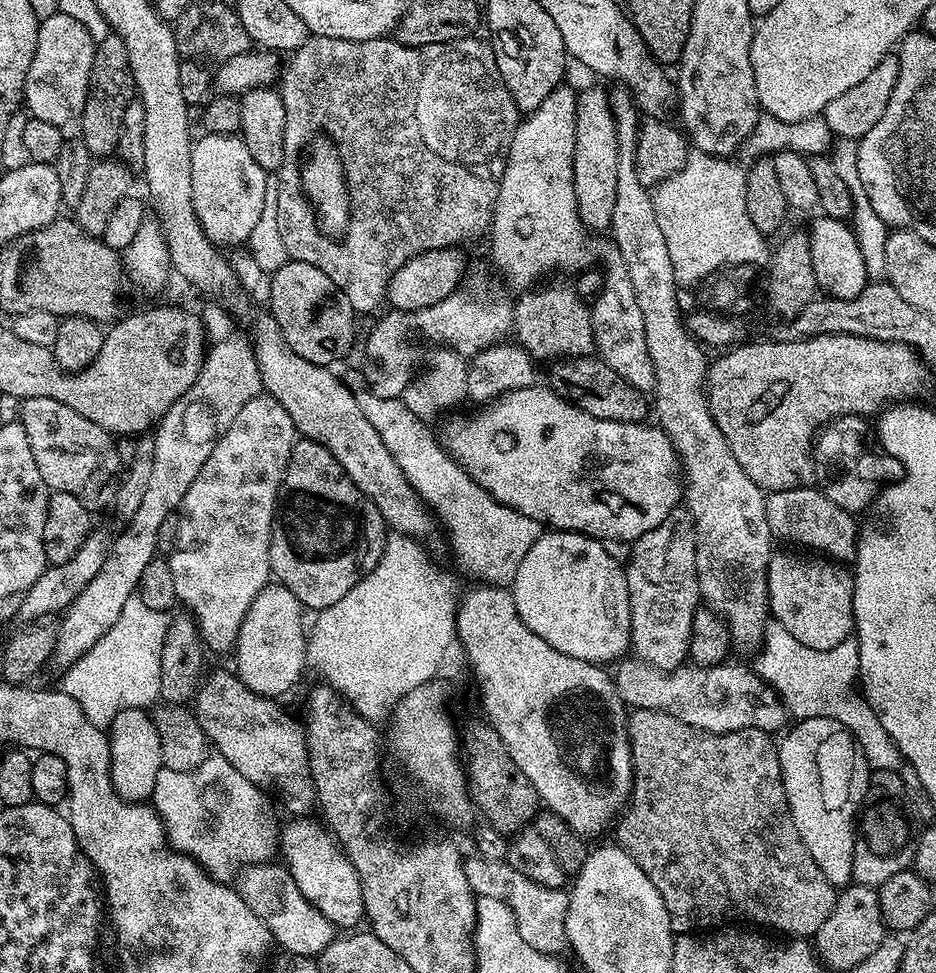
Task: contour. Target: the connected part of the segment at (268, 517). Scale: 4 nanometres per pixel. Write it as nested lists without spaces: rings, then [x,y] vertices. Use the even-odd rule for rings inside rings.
[[[261,394],[250,398],[242,406],[238,418],[222,434],[214,446],[206,466],[198,470],[198,478],[190,482],[186,498],[182,498],[178,509],[178,538],[174,550],[167,557],[170,574],[174,574],[174,590],[177,601],[185,604],[204,639],[205,649],[231,653],[236,647],[239,627],[246,618],[254,598],[270,583],[270,546],[272,545],[272,522],[276,518],[276,501],[280,498],[280,483],[286,474],[292,448],[298,433],[290,414],[282,410],[282,402],[273,396]]]

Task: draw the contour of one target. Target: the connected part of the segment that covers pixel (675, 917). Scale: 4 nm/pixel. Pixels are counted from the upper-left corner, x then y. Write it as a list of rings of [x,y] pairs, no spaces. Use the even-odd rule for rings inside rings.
[[[637,708],[629,715],[628,737],[632,739],[632,793],[628,795],[627,805],[615,821],[615,843],[624,848],[626,854],[630,854],[630,858],[634,858],[634,862],[638,862],[642,870],[646,870],[646,878],[650,878],[650,882],[658,886],[666,914],[670,914],[673,933],[692,934],[709,926],[724,926],[729,922],[740,922],[736,920],[749,920],[752,924],[765,924],[776,932],[785,932],[783,935],[788,938],[815,937],[822,922],[826,922],[826,918],[830,918],[834,910],[838,888],[828,881],[822,870],[818,870],[818,862],[810,858],[810,850],[806,850],[806,842],[802,842],[794,826],[784,789],[777,741],[769,733],[757,728],[743,728],[733,732],[703,732],[701,728],[695,728],[686,722],[678,722],[678,718],[668,712],[655,712],[649,708]]]

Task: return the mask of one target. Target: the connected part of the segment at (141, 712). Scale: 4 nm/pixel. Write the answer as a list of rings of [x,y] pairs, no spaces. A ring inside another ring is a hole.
[[[123,708],[114,718],[114,722],[107,729],[110,742],[110,778],[114,790],[123,800],[129,802],[144,802],[152,795],[157,781],[158,772],[162,767],[162,742],[158,738],[155,719],[143,708]]]

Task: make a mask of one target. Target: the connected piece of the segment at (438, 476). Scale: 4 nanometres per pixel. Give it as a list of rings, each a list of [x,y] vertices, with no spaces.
[[[367,390],[361,391],[358,399],[362,414],[366,414],[370,426],[382,434],[386,450],[394,454],[394,462],[402,466],[406,482],[414,486],[416,493],[432,509],[435,519],[448,531],[448,540],[452,543],[457,562],[476,579],[473,581],[493,586],[511,585],[526,550],[534,546],[541,534],[541,524],[482,490],[482,486],[478,486],[478,482],[474,482],[474,478],[458,466],[454,457],[449,456],[437,433],[428,429],[431,428],[429,421],[418,418],[401,399],[379,400]]]

